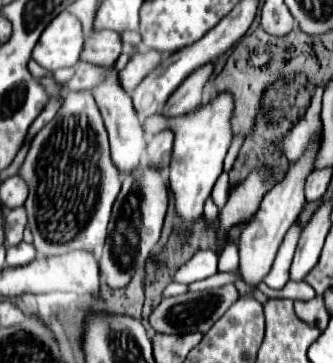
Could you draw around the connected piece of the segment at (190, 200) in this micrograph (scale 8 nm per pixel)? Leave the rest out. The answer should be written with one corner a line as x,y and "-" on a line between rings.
222,93
216,99
202,105
194,115
160,119
160,123
166,125
164,129
170,129
174,133
174,153
170,163
170,191
174,195
174,209
180,221
178,223
180,245
188,243
194,225
202,217
204,203
210,197
210,191
222,173
222,161
232,143
232,129
230,129
232,107
234,107
232,95

